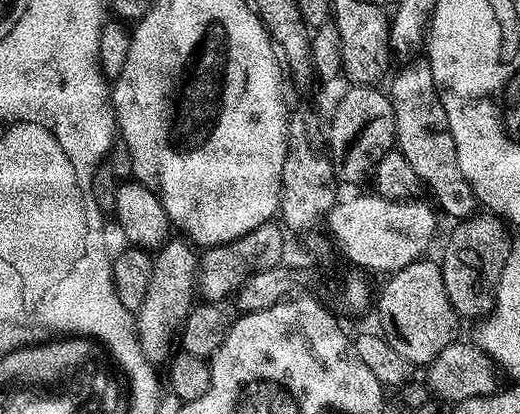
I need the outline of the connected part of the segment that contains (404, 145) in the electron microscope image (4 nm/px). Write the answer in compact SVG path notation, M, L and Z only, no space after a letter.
M420 56L406 63L394 74L391 75L390 97L396 117L396 146L402 156L406 156L410 168L414 168L426 190L436 197L435 205L441 211L444 209L452 220L472 217L478 206L476 193L470 188L466 176L462 176L462 168L458 168L458 152L454 148L454 136L450 136L450 120L446 108L442 108L427 57Z

